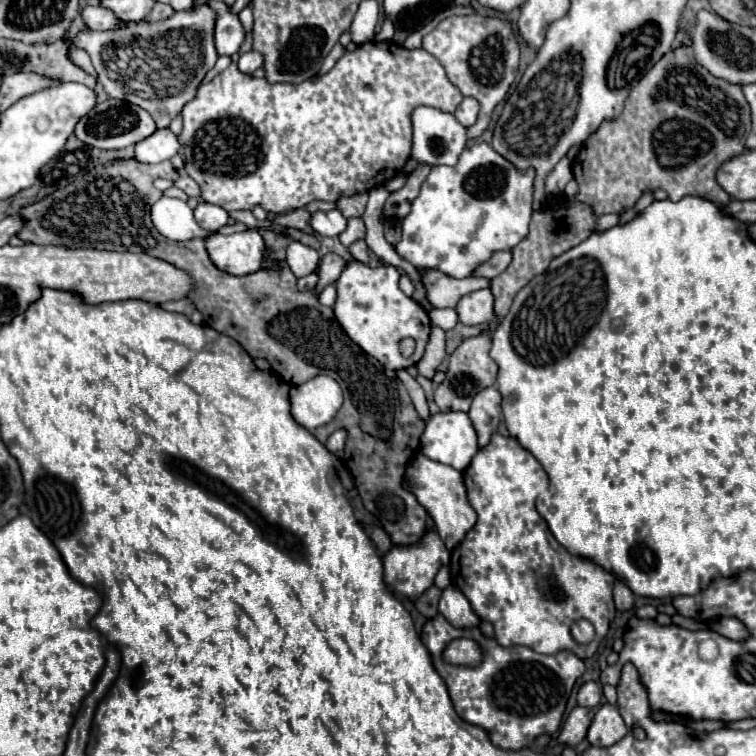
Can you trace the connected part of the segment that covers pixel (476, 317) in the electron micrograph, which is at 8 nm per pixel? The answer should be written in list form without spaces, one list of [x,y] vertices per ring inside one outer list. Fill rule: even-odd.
[[[480,289],[480,291],[472,291],[468,295],[464,295],[458,305],[456,305],[456,313],[458,313],[458,321],[464,325],[480,325],[480,323],[490,323],[494,319],[494,297],[490,293],[490,289]]]

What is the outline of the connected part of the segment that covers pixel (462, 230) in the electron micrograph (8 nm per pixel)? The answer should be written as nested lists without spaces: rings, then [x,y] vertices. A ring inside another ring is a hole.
[[[474,143],[474,145],[466,147],[454,167],[434,167],[434,169],[428,173],[426,181],[424,181],[422,187],[420,187],[420,195],[418,195],[418,197],[414,199],[414,203],[412,203],[410,213],[402,219],[402,239],[400,239],[400,243],[396,245],[398,255],[404,257],[406,261],[410,261],[414,267],[436,267],[436,269],[448,273],[450,277],[458,277],[458,279],[460,279],[460,277],[470,277],[472,271],[474,271],[480,263],[484,263],[494,251],[510,251],[512,247],[516,247],[516,245],[528,235],[528,223],[530,223],[530,215],[532,215],[532,191],[534,191],[532,181],[534,181],[534,171],[532,171],[532,169],[530,169],[526,175],[518,173],[518,171],[514,169],[514,165],[508,163],[504,157],[500,157],[488,143]]]

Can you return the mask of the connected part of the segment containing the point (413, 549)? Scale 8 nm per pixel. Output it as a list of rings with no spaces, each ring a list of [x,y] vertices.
[[[428,529],[426,535],[418,543],[408,545],[408,547],[400,547],[400,545],[392,547],[392,551],[384,555],[384,581],[390,591],[402,593],[410,599],[416,599],[434,583],[438,569],[444,563],[448,563],[448,559],[450,559],[450,551],[442,543],[436,529]]]

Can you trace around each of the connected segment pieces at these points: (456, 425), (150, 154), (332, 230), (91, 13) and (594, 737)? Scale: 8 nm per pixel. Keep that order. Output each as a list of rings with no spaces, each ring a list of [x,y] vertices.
[[[462,411],[432,415],[420,437],[420,449],[432,461],[464,471],[478,451],[470,417]]]
[[[156,129],[148,139],[136,145],[134,157],[140,163],[160,163],[172,159],[180,149],[178,137],[170,129]]]
[[[334,209],[334,211],[316,211],[314,217],[310,219],[310,227],[322,237],[340,235],[346,229],[346,225],[348,225],[348,221],[338,209]]]
[[[90,5],[82,9],[82,19],[90,29],[96,31],[106,31],[108,27],[116,27],[116,23],[126,23],[118,15],[112,15],[112,11],[108,11],[106,7],[90,7]]]
[[[602,705],[598,713],[592,719],[592,725],[588,729],[588,741],[594,747],[610,747],[618,743],[628,733],[628,727],[624,725],[618,709],[612,705]]]

